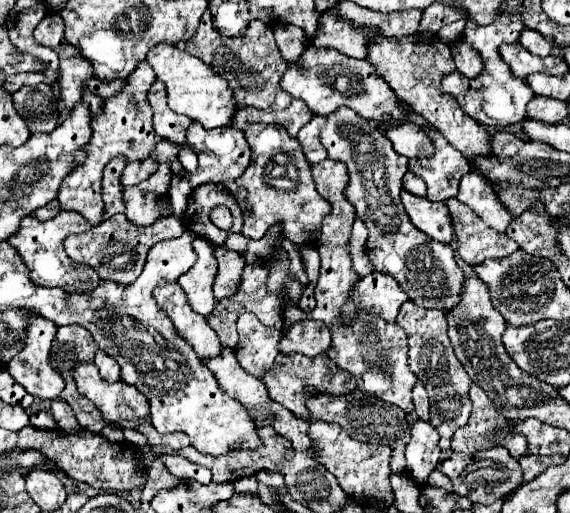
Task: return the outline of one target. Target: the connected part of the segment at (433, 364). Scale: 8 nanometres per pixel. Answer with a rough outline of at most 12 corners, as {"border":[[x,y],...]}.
{"border":[[407,300],[395,322],[425,384],[429,422],[449,450],[467,424],[471,378],[447,336],[447,316]]}

